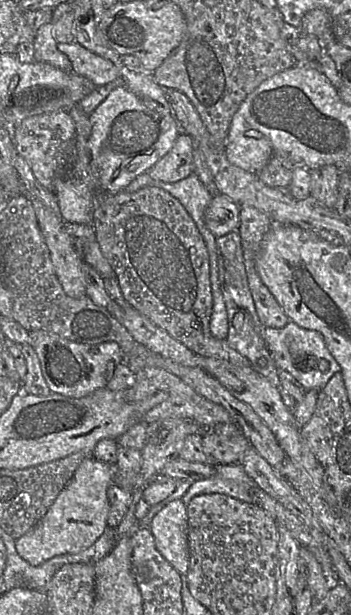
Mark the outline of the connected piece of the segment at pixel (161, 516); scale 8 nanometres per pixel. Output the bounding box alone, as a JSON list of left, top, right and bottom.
[149,499,189,574]

